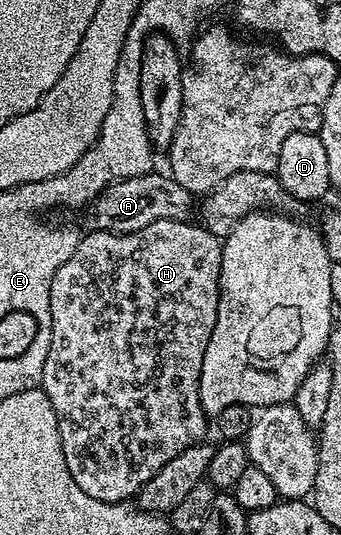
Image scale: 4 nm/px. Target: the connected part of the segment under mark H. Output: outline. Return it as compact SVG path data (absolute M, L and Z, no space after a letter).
M189 220L151 222L151 226L143 226L143 230L138 232L89 230L86 233L86 236L84 233L78 239L75 254L71 254L71 258L67 258L67 262L55 270L55 278L51 278L51 344L39 388L47 398L51 398L51 406L57 415L63 458L79 490L83 490L83 494L91 494L91 498L99 498L99 502L119 504L132 501L142 486L155 478L155 474L159 474L167 462L171 462L171 458L206 439L207 417L199 396L199 378L203 370L203 354L207 350L211 330L215 330L215 318L219 310L222 241L201 227L200 223Z

